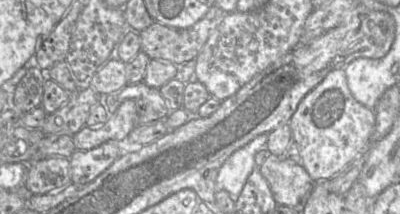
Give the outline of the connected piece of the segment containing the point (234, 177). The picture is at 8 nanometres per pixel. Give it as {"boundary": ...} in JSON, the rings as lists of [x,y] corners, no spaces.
{"boundary":[[[261,134],[242,148],[235,151],[221,166],[217,179],[216,191],[225,190],[237,198],[252,171],[256,168],[255,155],[268,142],[268,134]]]}

